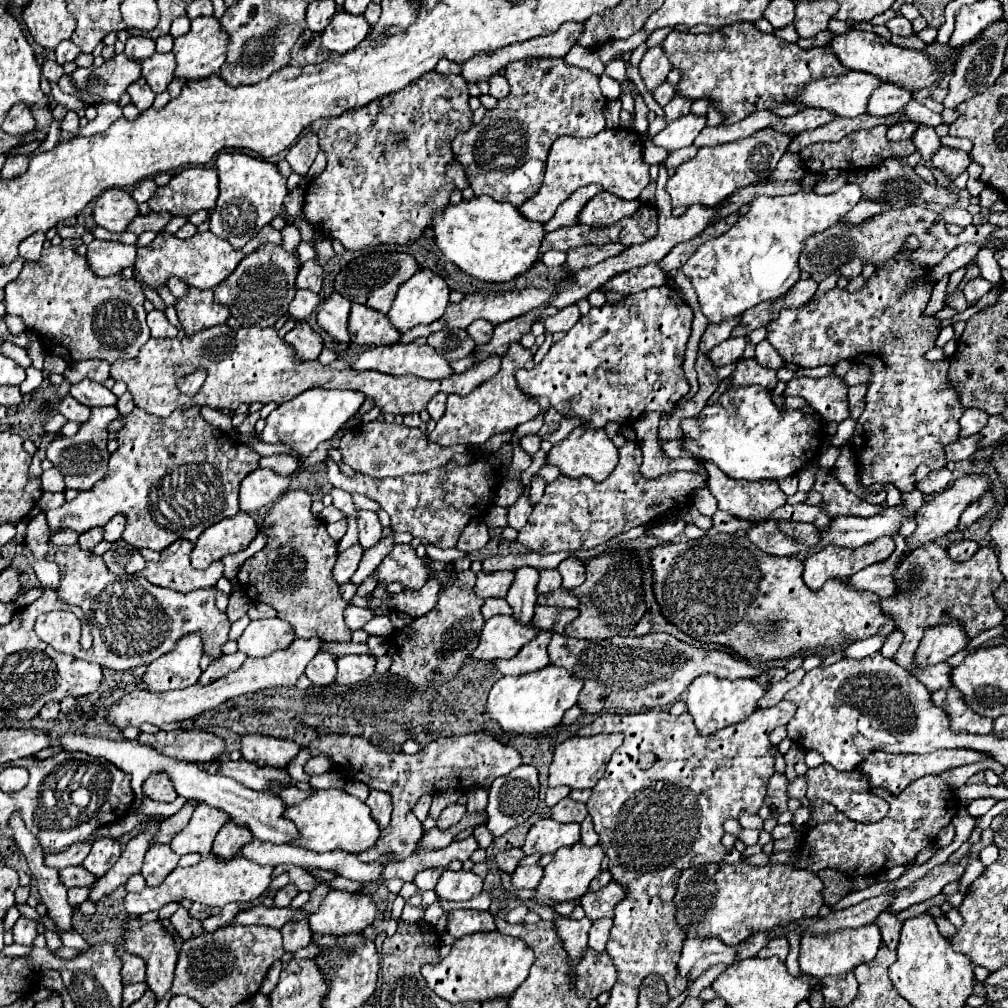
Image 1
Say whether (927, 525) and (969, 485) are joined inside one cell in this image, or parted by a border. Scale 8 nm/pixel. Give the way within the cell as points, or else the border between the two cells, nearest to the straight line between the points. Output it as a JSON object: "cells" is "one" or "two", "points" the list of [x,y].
{"cells":"one","points":[[944,511]]}

